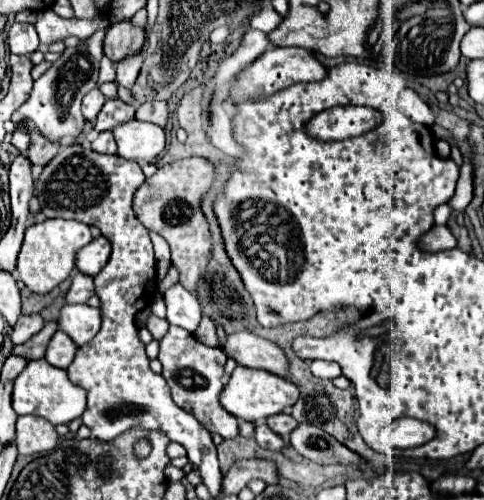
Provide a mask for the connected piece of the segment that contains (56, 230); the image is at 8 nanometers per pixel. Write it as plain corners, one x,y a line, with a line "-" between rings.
47,219
43,223
35,223
25,231
25,241
17,259
17,271
33,293
49,293
61,281
65,281
71,271
75,269
75,257
81,247
91,241
89,225
81,221
67,221
67,219

